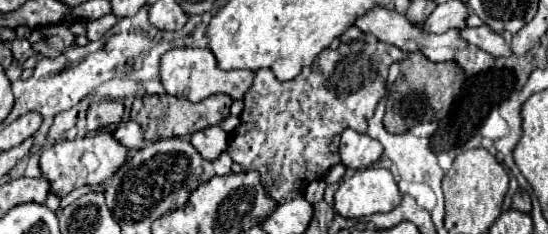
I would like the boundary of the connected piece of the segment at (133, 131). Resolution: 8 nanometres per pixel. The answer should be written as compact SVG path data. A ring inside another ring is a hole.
M133 120L121 122L121 124L115 128L113 136L115 136L125 148L129 148L129 150L143 148L143 130L141 130L141 126L139 126L137 122L133 122Z

